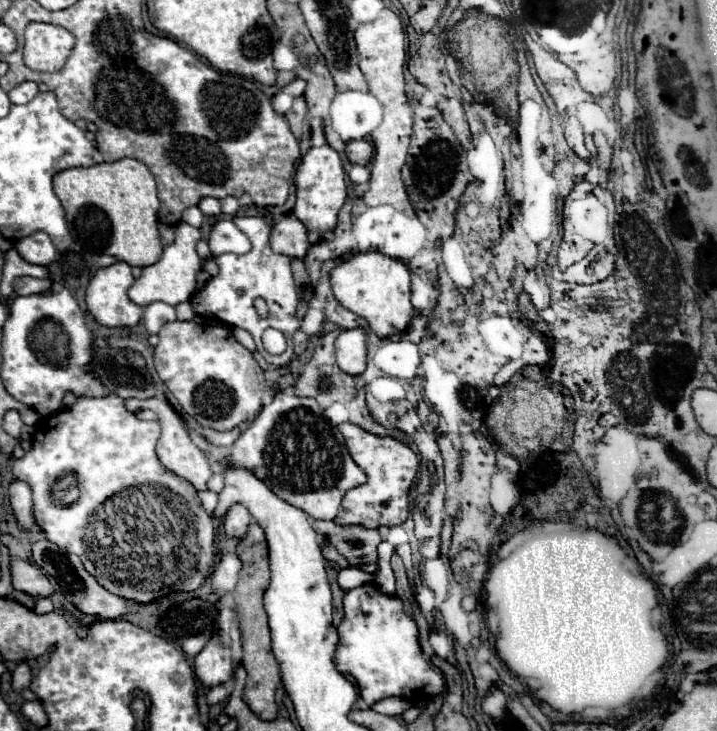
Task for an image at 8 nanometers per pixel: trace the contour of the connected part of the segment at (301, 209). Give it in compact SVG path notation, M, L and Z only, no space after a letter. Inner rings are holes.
M327 143L321 147L311 147L297 167L295 185L297 185L297 203L293 209L295 217L309 231L315 231L319 235L333 231L333 227L337 225L337 213L347 199L345 171L343 171L343 163L341 163L339 153Z

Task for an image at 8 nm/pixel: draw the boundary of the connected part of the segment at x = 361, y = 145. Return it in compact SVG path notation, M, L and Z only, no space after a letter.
M353 139L351 143L347 143L347 159L351 163L359 163L359 165L367 165L373 157L373 145L367 139Z

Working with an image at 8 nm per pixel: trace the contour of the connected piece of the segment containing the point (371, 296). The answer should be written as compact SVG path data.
M359 251L347 255L333 267L331 289L335 299L339 299L339 303L349 311L363 317L377 337L391 337L395 333L403 333L413 317L409 279L409 267L403 261L379 251Z

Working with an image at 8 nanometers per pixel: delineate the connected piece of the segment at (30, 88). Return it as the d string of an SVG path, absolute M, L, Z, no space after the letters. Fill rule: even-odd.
M21 83L19 87L9 91L11 103L27 103L37 95L37 83Z

